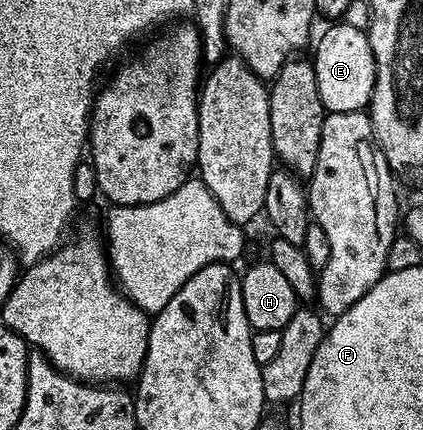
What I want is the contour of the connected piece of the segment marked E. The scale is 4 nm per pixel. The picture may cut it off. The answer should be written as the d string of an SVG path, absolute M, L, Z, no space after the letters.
M334 23L314 47L312 60L323 109L327 113L365 110L372 99L376 83L376 59L369 32L345 23Z

